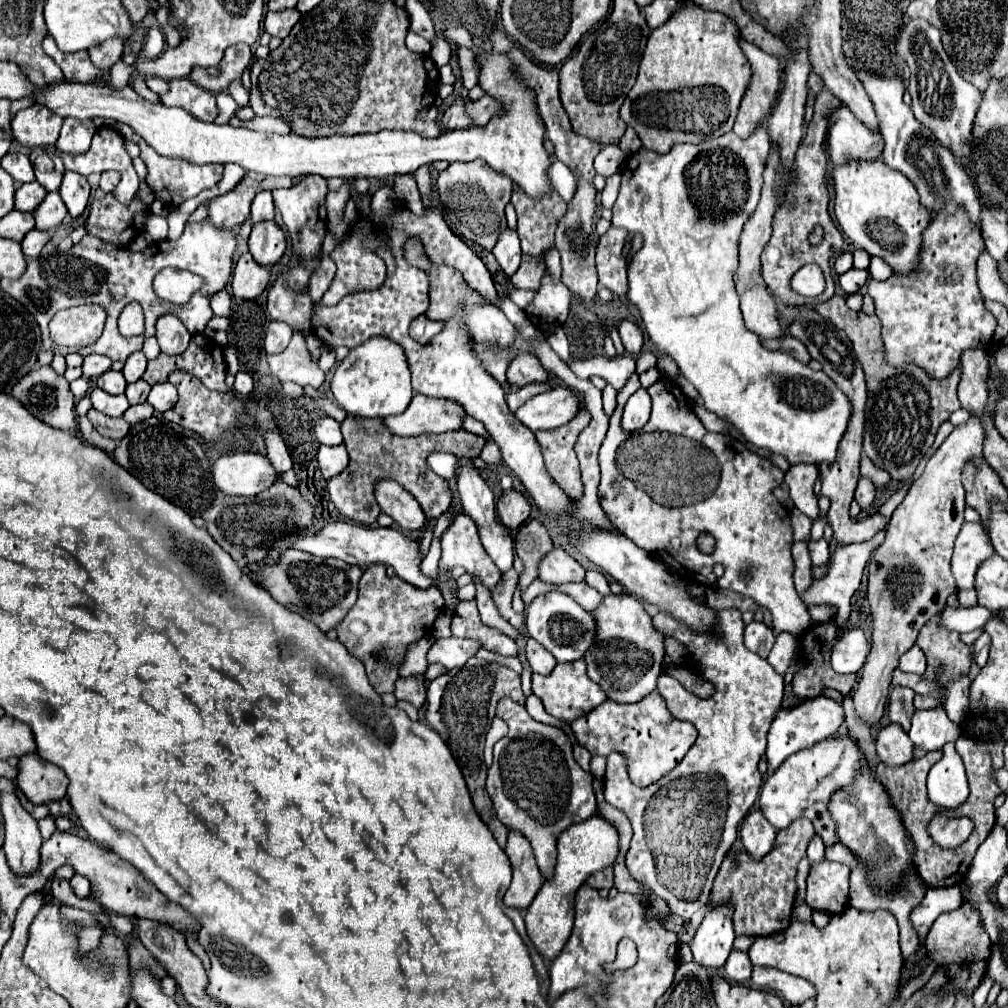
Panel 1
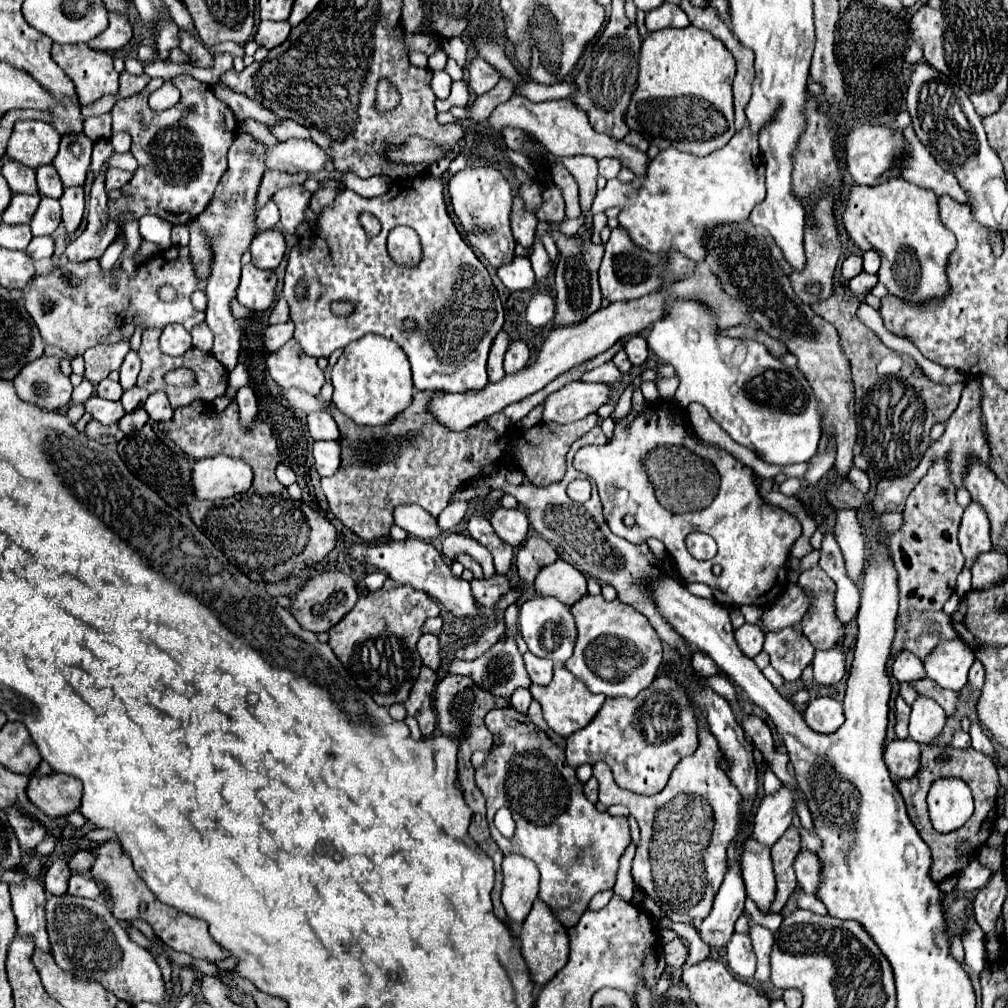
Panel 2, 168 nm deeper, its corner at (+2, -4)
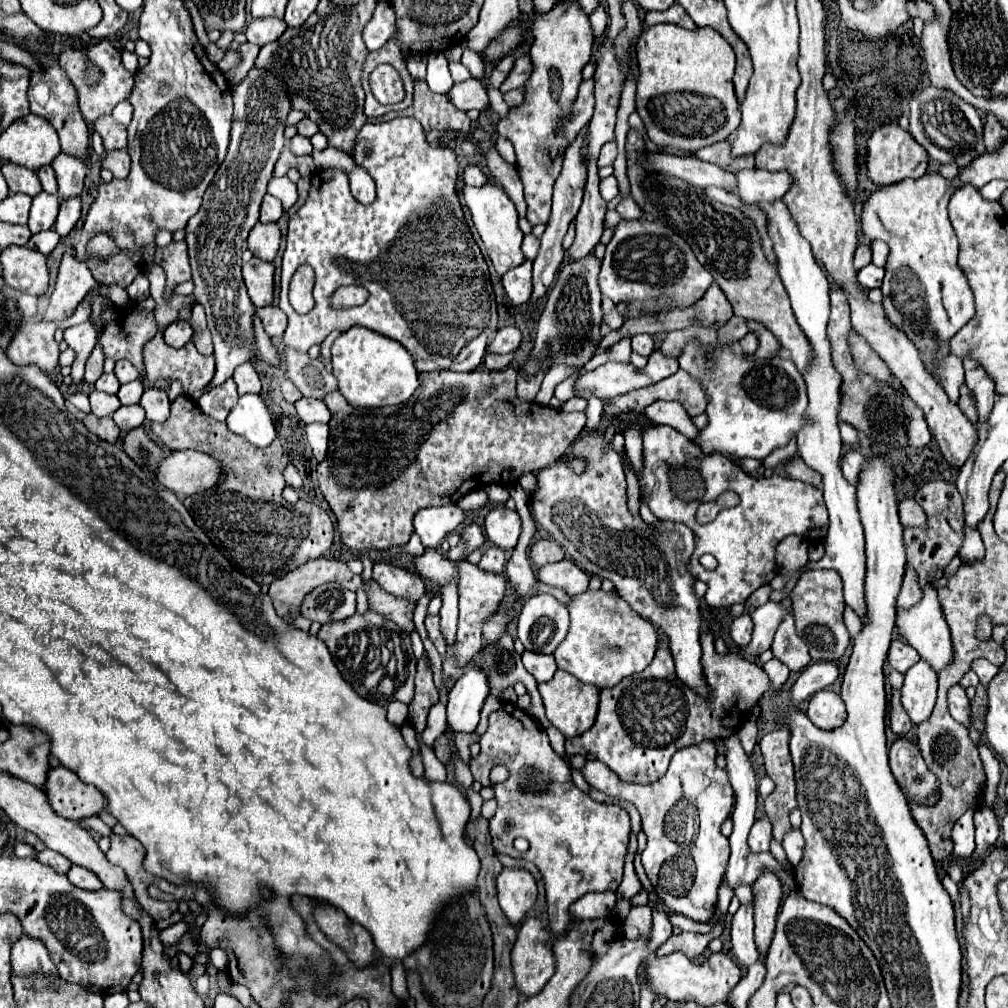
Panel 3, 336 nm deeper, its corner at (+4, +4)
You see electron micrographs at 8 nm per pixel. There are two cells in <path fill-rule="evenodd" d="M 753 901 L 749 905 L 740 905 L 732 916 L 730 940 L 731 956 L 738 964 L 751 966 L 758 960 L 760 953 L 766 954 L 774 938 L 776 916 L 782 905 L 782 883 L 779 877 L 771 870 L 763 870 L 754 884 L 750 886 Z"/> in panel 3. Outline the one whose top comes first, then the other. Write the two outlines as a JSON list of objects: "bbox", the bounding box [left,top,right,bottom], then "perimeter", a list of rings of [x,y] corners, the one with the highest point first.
[{"bbox":[754,870,782,954],"perimeter":[[[763,870],[754,884],[754,940],[759,953],[766,954],[774,938],[776,916],[782,905],[782,883],[771,870]]]},{"bbox":[730,904,759,966],"perimeter":[[[753,904],[740,905],[732,916],[730,940],[731,956],[738,964],[751,966],[759,958],[759,951],[754,940]]]}]

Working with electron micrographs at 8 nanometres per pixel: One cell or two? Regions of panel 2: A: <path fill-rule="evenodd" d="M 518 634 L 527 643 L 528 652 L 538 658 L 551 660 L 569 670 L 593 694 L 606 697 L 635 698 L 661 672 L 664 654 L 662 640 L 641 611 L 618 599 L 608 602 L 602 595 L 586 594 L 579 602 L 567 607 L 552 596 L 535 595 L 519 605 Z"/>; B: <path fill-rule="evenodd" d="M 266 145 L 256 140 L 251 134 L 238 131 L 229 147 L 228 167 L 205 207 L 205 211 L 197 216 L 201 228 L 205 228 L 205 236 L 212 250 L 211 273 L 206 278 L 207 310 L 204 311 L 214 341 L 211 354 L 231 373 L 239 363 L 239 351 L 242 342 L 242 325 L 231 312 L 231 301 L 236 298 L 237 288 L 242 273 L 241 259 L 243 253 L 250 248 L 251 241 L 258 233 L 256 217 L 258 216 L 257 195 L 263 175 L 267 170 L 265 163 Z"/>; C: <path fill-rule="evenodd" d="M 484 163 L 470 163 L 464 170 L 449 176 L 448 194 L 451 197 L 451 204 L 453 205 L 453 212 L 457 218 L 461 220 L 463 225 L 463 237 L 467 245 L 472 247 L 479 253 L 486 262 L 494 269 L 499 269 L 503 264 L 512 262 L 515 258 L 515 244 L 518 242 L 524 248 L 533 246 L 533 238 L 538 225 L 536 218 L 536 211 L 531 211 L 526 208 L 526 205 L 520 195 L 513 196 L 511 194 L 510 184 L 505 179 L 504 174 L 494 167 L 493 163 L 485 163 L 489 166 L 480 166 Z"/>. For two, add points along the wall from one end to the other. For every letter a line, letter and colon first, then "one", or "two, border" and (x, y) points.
A: two, border (570, 607), (569, 611), (574, 619), (576, 636), (572, 654), (563, 664)
B: one
C: two, border (514, 196), (511, 205), (510, 228), (512, 236), (516, 241)

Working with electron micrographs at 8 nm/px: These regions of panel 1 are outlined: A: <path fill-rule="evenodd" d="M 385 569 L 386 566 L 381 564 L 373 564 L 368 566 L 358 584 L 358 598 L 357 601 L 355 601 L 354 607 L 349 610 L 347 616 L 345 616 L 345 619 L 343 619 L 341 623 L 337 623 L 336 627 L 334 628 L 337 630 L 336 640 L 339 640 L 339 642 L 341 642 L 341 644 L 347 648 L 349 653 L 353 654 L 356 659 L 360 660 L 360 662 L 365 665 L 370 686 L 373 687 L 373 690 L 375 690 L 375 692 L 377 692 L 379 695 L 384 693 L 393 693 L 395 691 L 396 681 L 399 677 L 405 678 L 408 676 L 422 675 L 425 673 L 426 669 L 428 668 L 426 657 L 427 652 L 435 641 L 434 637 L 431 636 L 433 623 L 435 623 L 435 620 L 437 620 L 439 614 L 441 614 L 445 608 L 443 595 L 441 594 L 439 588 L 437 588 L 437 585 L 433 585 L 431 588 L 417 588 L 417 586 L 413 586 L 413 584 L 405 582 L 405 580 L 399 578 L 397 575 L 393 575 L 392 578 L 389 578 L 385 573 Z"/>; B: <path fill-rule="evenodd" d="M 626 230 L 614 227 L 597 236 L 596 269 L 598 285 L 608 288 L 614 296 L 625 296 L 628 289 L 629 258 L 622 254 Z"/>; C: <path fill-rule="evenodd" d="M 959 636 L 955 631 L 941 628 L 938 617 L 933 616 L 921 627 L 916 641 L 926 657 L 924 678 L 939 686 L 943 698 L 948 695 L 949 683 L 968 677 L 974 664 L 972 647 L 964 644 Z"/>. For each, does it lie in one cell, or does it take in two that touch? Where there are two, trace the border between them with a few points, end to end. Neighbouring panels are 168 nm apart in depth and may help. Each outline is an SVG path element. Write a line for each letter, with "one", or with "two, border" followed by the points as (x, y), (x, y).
A: two, border (430, 635), (424, 635), (416, 639), (407, 647), (399, 664), (398, 672), (400, 676)
B: one
C: one

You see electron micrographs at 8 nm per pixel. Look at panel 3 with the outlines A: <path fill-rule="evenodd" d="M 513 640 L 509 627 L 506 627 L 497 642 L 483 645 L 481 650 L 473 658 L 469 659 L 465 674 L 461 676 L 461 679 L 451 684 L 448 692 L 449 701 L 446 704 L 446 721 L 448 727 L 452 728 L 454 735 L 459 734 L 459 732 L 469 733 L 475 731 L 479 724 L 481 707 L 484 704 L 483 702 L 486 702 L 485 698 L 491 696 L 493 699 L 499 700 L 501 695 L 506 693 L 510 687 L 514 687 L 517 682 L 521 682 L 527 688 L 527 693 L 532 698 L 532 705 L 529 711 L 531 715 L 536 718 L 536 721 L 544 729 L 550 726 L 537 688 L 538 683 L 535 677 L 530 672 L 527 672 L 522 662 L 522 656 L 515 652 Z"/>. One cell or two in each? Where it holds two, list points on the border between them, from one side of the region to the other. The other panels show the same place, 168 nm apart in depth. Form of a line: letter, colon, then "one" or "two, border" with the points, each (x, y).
A: two, border (467, 666), (477, 667), (484, 674), (490, 695)

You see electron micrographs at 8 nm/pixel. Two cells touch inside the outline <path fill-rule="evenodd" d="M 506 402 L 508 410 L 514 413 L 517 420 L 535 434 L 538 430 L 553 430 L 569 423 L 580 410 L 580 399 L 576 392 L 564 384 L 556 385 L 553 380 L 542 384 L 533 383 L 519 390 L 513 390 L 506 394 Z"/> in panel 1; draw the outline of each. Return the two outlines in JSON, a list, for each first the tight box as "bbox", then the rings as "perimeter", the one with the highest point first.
[{"bbox":[506,380,555,413],"perimeter":[[[551,380],[548,383],[533,383],[525,386],[523,388],[519,388],[519,390],[513,390],[513,392],[509,392],[506,394],[506,402],[508,405],[508,410],[511,413],[515,413],[517,409],[519,409],[527,400],[530,400],[536,394],[543,393],[547,390],[552,390],[555,387],[555,382]]]},{"bbox":[514,384,580,432],"perimeter":[[[564,384],[536,394],[514,413],[531,432],[553,430],[569,423],[580,410],[580,399],[573,389]]]}]

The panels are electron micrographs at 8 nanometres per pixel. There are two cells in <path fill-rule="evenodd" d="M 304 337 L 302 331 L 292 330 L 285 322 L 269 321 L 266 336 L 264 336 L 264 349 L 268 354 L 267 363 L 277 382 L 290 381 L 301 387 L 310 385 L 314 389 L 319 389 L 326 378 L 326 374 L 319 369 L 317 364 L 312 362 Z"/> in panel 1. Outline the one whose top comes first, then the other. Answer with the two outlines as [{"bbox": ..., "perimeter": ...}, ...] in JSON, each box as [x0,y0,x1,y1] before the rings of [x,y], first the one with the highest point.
[{"bbox":[264,321,292,355],"perimeter":[[[269,321],[264,336],[264,349],[268,355],[280,354],[289,345],[292,337],[292,328],[281,321]]]},{"bbox":[267,329,326,389],"perimeter":[[[294,329],[285,351],[267,355],[267,363],[277,382],[290,381],[301,387],[310,385],[314,389],[319,389],[326,374],[312,362],[304,337],[302,331]]]}]

